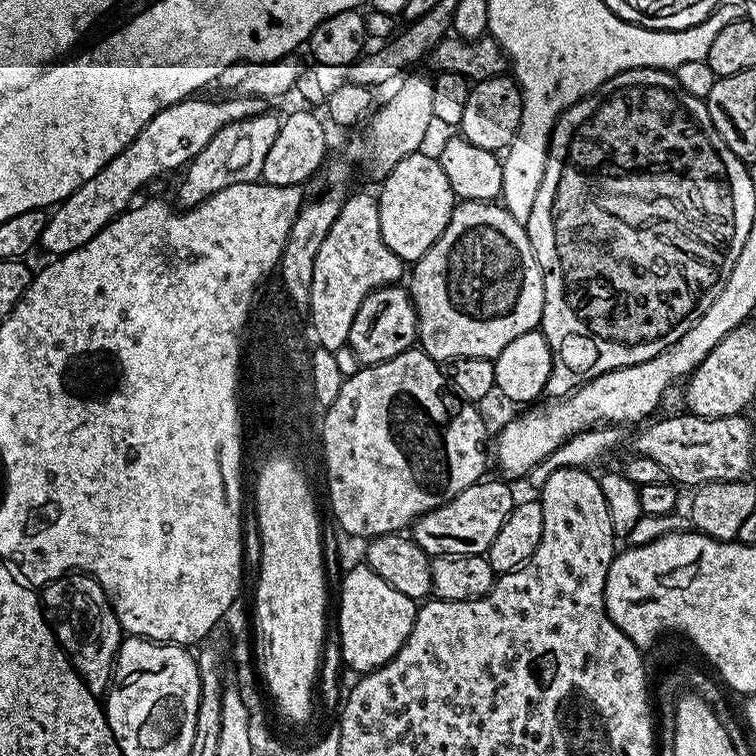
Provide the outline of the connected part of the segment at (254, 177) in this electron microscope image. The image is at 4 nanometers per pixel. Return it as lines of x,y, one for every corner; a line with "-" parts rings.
265,110
261,116
246,118
218,130
218,134
214,134
214,138
210,138
204,149
183,169
184,181
176,192
179,207
184,210
197,208
206,202
206,198
218,194
218,190
226,190
226,186
257,183
262,177
266,154
270,154
270,146
274,146
274,138
278,138
280,121
279,115

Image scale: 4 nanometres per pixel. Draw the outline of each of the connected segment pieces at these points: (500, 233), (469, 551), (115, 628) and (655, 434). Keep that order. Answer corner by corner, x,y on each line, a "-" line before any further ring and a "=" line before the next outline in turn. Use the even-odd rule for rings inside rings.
460,200
446,222
446,230
410,268
412,281
406,287
418,318
419,347
431,360
447,362
458,358
492,360
514,338
539,329
544,305
544,275
536,261
525,225
520,224
499,203
=
485,478
474,486
466,486
466,490
450,498
450,502
424,512
410,525
412,539
418,542
418,546
422,546
429,558
442,554
485,555
490,542
494,542
498,535
498,530
502,530
502,522
506,522
514,507
511,486
503,484
508,483
503,479
500,480
=
75,571
50,581
42,589
42,607
44,615
48,617
48,625
56,633
57,642
68,655
69,662
84,685
97,698
103,697
112,682
122,629
116,612
96,577
=
683,415
664,416
661,420
645,423
639,429
641,432
637,434
631,451
637,456
654,458
654,462
666,470
669,481
680,486
699,486
715,480
743,480
749,475
752,468
752,424
747,415
722,418

